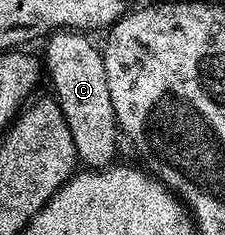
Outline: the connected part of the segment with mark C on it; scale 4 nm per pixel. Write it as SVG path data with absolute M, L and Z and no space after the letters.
M59 30L49 35L45 46L43 66L47 71L47 78L53 81L52 93L55 100L61 105L63 116L67 120L67 128L71 128L71 140L75 140L75 152L80 165L85 168L108 168L114 165L117 154L117 138L119 127L115 108L111 108L111 92L107 92L107 72L103 68L101 50L92 42L92 37L75 30Z

